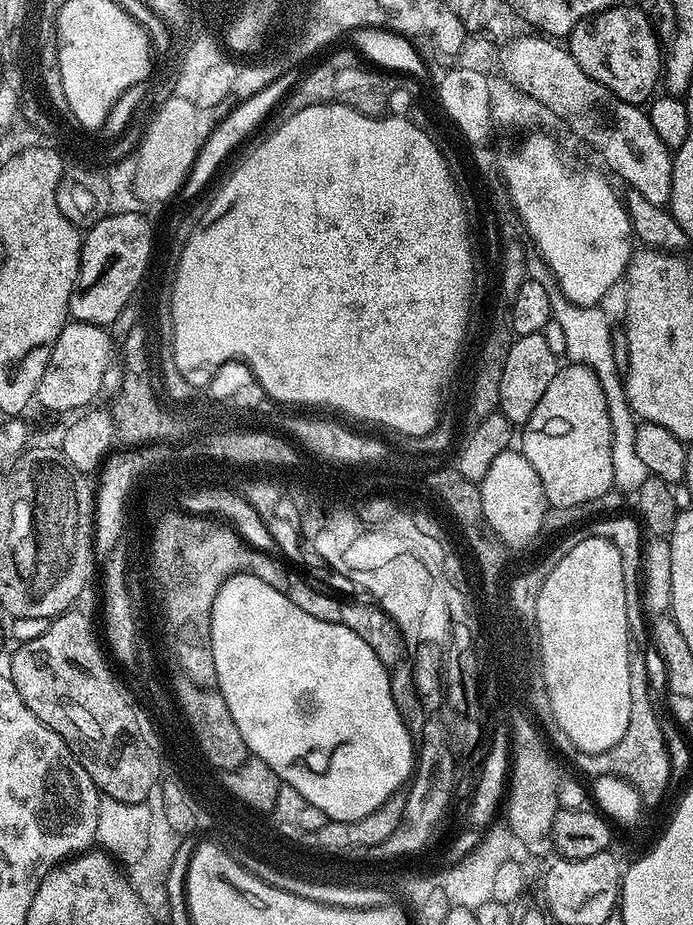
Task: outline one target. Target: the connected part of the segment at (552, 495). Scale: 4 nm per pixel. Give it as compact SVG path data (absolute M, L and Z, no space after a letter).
M571 362L565 365L554 374L554 382L550 382L522 428L522 451L530 466L538 470L542 490L554 508L582 506L582 502L590 502L614 488L612 427L602 382L586 366Z

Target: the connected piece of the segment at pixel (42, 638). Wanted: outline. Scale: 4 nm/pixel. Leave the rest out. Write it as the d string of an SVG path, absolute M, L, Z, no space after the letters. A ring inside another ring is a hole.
M69 610L50 620L49 629L43 631L38 638L21 643L12 656L10 675L18 694L22 694L22 702L34 710L34 718L42 722L54 734L58 734L70 746L70 750L80 760L82 770L90 774L96 789L109 801L123 799L124 791L128 789L127 799L143 802L146 792L155 793L157 781L145 780L155 772L152 764L154 752L161 751L162 741L158 734L153 734L148 728L144 715L135 709L127 697L127 692L117 683L115 667L110 668L106 657L106 648L98 635L98 628L92 625L92 620L84 612Z

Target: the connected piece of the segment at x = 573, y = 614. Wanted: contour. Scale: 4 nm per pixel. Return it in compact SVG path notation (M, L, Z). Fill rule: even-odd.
M601 536L586 537L582 539L568 556L568 560L560 563L560 568L553 570L550 578L544 584L544 597L542 598L542 627L544 627L544 660L546 662L546 678L553 685L552 700L553 712L559 726L569 736L573 749L589 754L609 752L617 742L626 734L626 726L630 726L630 650L628 649L628 627L626 626L626 582L622 570L622 554L610 540Z

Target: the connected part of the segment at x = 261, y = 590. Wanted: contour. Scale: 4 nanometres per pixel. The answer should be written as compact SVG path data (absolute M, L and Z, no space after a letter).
M242 572L230 577L217 594L212 608L212 644L219 692L224 696L226 704L230 706L230 712L239 730L254 741L255 745L262 750L264 759L271 762L272 768L280 771L280 776L288 776L289 782L296 784L298 794L305 803L322 812L329 821L354 823L364 819L374 814L411 781L418 759L418 748L414 743L413 733L409 731L402 714L394 704L390 668L379 660L378 654L366 642L362 642L362 638L358 638L358 634L354 634L354 630L350 630L342 623L326 622L311 617L310 614L300 610L287 597L284 590L268 585L264 578L256 577L251 572Z

